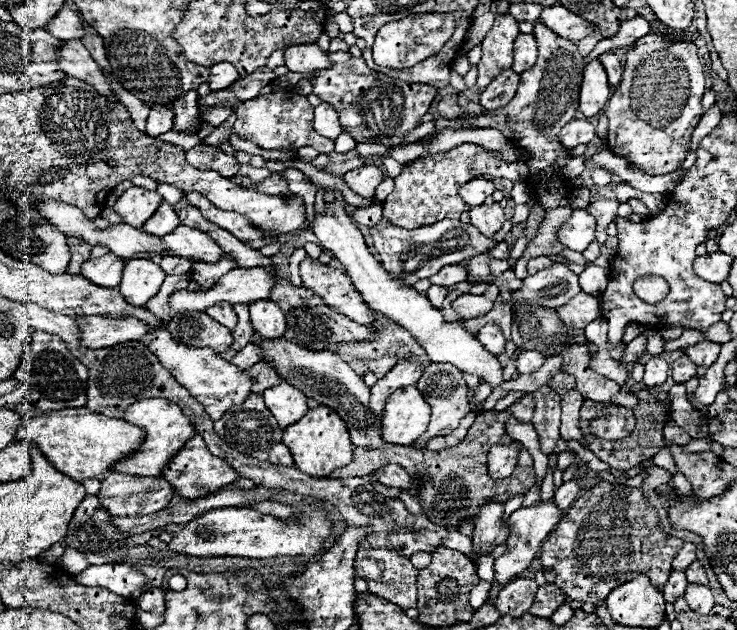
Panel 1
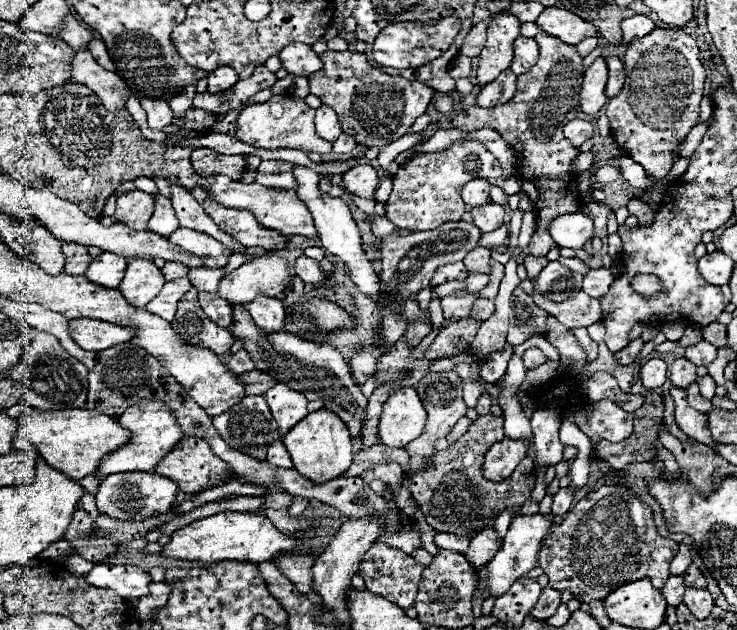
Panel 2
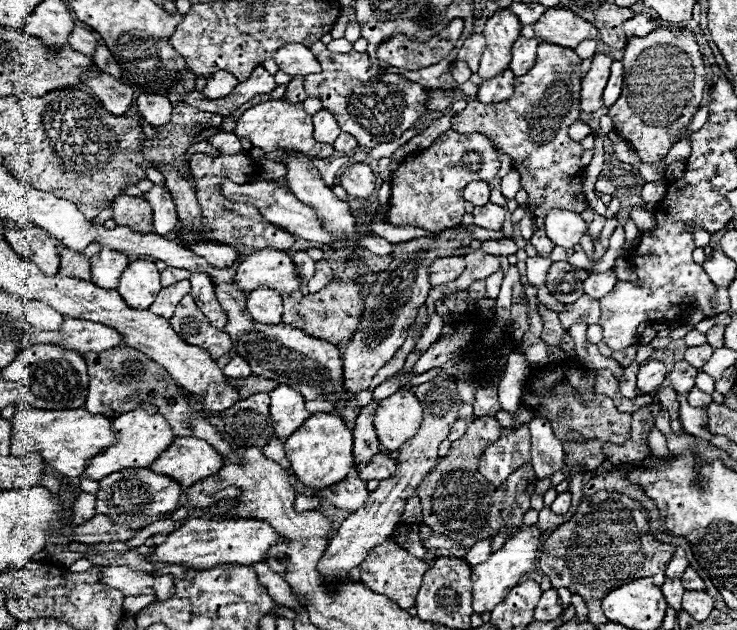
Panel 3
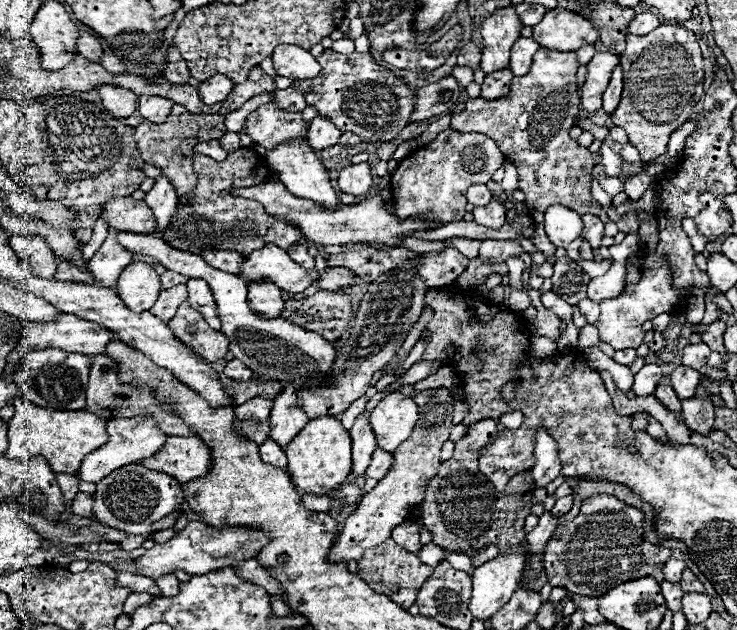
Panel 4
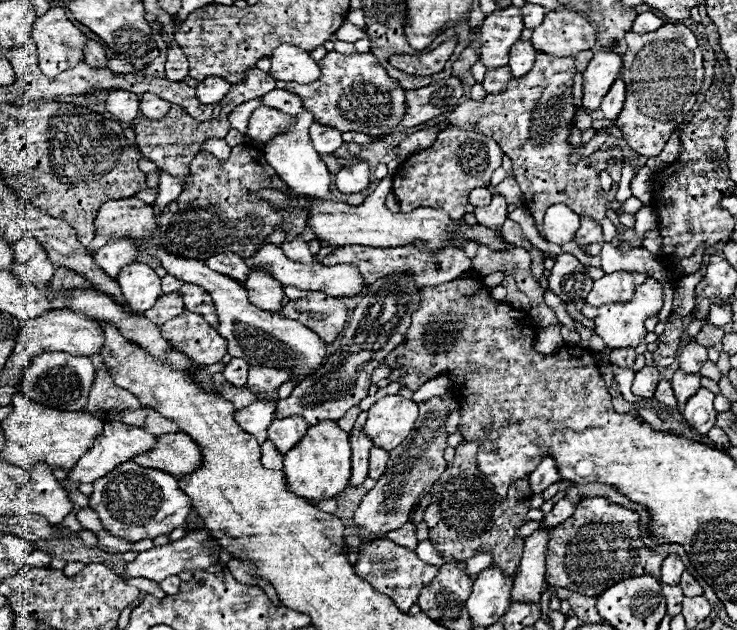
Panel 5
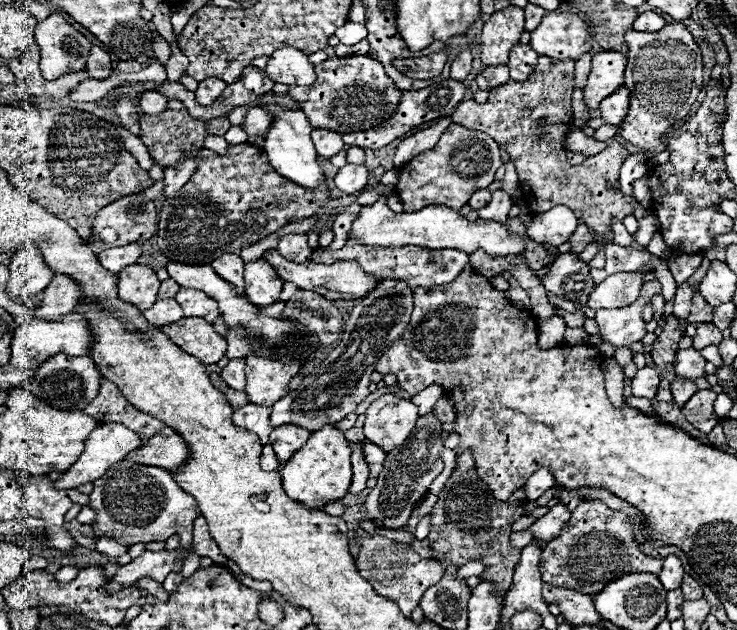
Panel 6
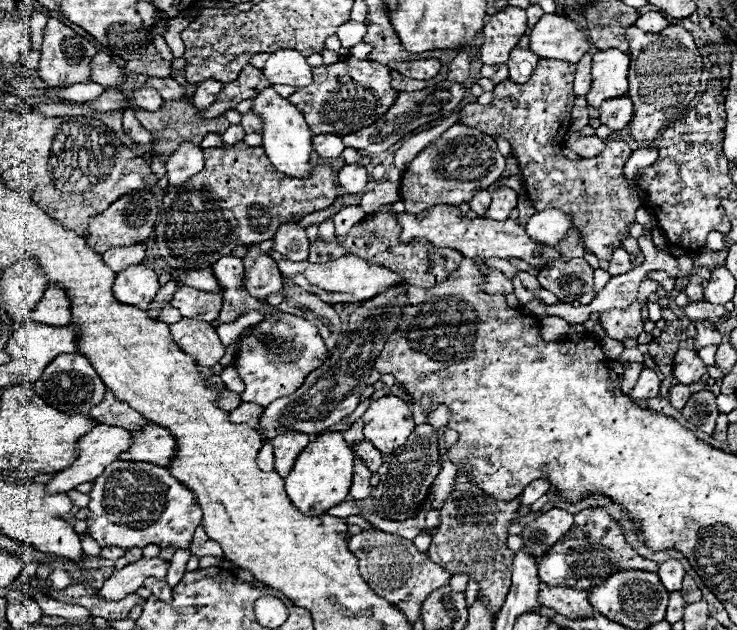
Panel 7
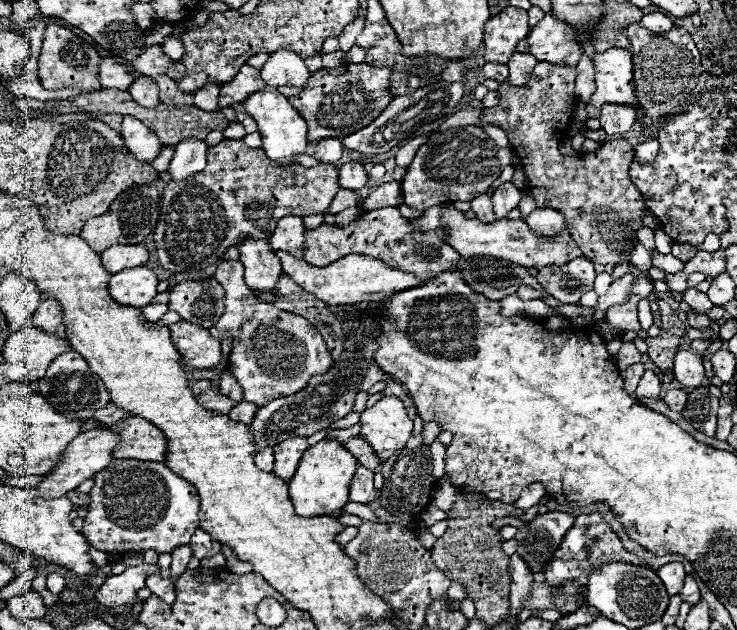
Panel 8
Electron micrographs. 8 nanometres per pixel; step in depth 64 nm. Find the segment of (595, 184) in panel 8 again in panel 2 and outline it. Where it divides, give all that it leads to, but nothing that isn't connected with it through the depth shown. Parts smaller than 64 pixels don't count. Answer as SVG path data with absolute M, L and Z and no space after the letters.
M538 32L536 42L540 46L540 58L530 72L518 76L518 90L514 98L490 110L482 106L466 106L462 112L452 116L452 126L466 132L480 128L498 130L500 136L512 146L518 158L522 190L530 196L534 208L538 210L536 232L528 244L528 256L546 256L552 248L556 248L548 232L550 220L554 220L554 216L558 218L580 210L578 182L570 172L570 164L576 160L580 150L564 138L562 128L578 114L584 66L576 46L570 46L546 32Z

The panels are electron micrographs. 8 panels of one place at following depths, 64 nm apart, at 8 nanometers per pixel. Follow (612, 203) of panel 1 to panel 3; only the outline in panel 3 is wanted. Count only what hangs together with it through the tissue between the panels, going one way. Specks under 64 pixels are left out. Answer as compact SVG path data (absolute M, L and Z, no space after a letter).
M590 208L582 212L582 218L588 222L588 234L592 236L592 240L595 241L599 239L602 228L604 228L604 224L606 224L606 218L600 216L600 214L596 214L596 212L590 210Z

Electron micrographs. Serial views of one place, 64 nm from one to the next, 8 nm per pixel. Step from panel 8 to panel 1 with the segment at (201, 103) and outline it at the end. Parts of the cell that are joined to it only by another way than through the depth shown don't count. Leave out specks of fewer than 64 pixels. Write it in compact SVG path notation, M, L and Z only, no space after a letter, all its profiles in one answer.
M220 62L210 68L210 82L208 84L212 90L224 90L230 84L234 84L234 80L238 80L238 78L240 78L240 74L230 62Z

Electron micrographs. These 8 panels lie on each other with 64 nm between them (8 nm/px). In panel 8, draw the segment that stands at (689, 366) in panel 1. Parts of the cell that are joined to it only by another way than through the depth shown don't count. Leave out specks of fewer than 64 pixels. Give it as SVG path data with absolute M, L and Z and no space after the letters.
M672 388L672 390L666 392L664 400L668 402L670 410L674 410L674 412L682 412L682 408L684 408L684 404L686 404L686 400L688 400L688 394L686 394L684 390L680 390L680 388Z

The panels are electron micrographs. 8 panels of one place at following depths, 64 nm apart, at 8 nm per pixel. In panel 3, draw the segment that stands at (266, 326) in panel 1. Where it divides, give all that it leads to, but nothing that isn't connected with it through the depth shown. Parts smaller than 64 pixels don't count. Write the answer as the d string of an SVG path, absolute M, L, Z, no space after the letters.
M258 288L258 292L250 292L248 310L252 318L260 324L280 324L282 322L282 296L278 292L270 292L270 288Z

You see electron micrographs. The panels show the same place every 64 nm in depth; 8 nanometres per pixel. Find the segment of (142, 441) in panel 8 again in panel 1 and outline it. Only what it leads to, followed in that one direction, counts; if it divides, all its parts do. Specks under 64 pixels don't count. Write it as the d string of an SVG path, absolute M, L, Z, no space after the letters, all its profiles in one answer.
M194 436L190 442L184 444L184 448L174 456L174 460L170 460L170 464L162 470L162 478L168 480L172 484L172 488L176 490L176 494L180 494L182 498L196 500L210 492L218 492L222 486L236 482L240 478L240 474L234 468L230 468L222 458L210 454L202 436Z

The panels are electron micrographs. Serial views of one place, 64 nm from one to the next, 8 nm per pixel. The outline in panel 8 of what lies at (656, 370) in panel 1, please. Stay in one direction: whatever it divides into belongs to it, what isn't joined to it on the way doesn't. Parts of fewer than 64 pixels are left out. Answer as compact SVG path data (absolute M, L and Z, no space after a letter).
M646 370L638 382L638 388L636 388L636 398L658 398L660 396L660 390L662 390L662 382L660 378L652 372L652 370Z

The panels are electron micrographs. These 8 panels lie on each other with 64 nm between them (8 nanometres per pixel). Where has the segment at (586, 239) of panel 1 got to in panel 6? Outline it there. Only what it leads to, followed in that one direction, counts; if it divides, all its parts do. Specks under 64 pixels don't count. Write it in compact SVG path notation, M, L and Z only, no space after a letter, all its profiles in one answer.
M562 204L550 208L542 216L536 216L528 228L528 236L536 242L548 242L552 246L560 246L570 240L578 226L578 218L574 212Z

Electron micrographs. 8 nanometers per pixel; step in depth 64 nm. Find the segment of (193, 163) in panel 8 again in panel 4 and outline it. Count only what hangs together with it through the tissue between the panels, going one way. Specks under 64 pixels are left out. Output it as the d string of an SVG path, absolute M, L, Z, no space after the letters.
M160 176L150 192L146 192L146 204L152 208L156 216L156 232L164 234L164 230L170 224L170 218L174 214L174 208L178 206L176 192L172 184L166 180L166 176Z

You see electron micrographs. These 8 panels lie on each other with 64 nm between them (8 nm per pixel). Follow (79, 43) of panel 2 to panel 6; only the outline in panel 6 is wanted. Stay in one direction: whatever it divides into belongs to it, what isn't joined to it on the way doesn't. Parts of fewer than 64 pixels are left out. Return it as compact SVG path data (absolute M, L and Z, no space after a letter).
M92 46L86 62L86 70L90 72L90 78L106 80L112 74L112 60L108 52L104 52L100 46Z

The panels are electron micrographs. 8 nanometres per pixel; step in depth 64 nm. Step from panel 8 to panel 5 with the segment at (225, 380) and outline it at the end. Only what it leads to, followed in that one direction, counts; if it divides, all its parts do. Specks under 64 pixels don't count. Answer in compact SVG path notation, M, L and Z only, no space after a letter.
M232 358L224 368L224 378L234 386L244 386L248 378L248 364L242 358Z

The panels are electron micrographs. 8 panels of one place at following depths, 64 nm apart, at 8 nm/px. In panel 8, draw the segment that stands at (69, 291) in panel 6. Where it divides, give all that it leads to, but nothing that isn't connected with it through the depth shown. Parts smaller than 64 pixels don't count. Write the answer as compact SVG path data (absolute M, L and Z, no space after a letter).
M42 300L38 310L34 312L34 324L38 328L46 328L48 332L58 332L58 336L64 336L64 312L58 300Z

